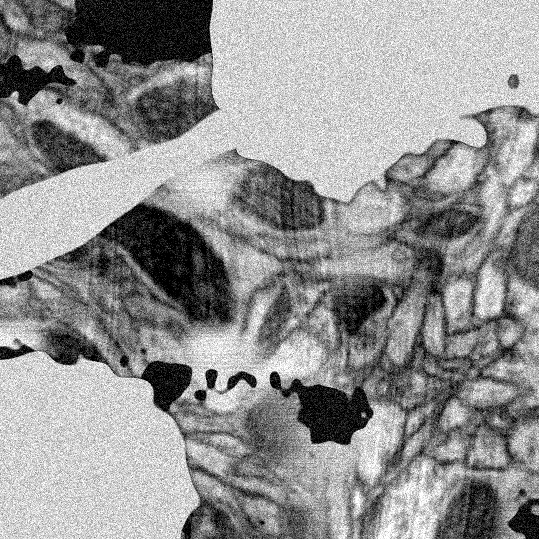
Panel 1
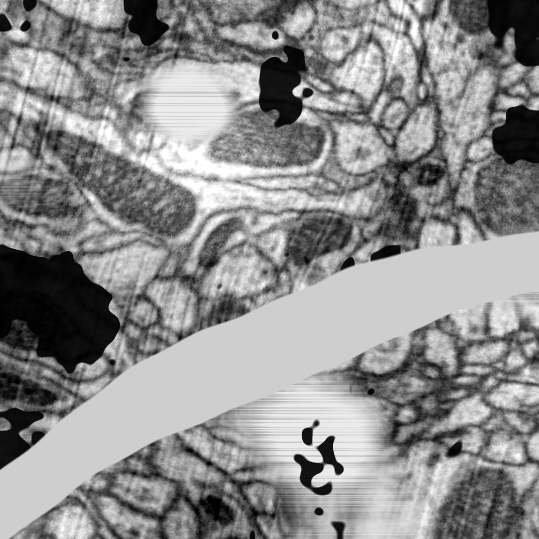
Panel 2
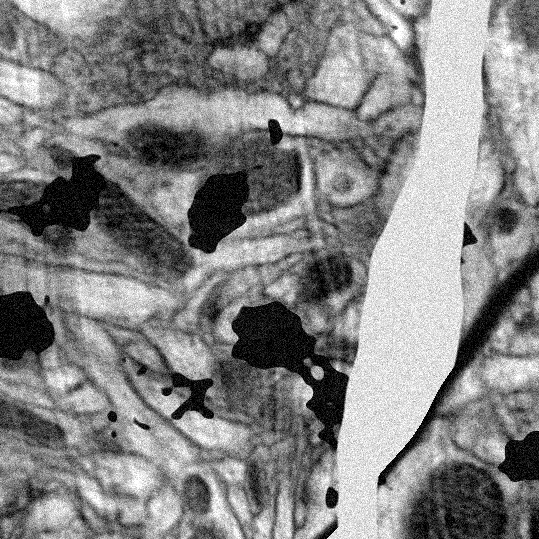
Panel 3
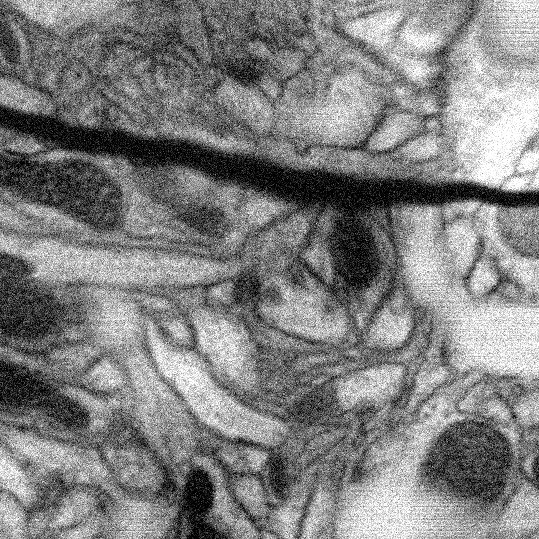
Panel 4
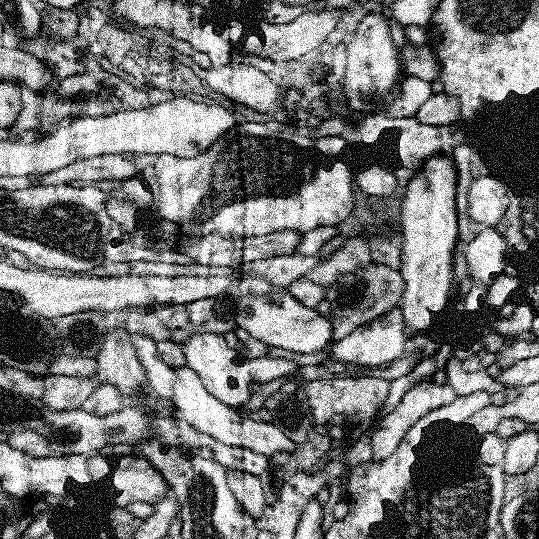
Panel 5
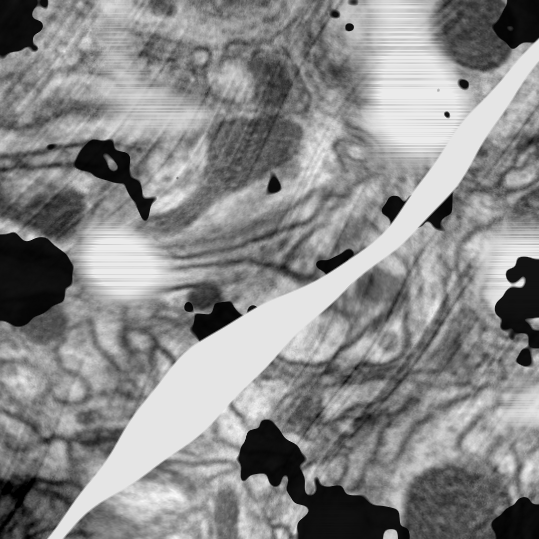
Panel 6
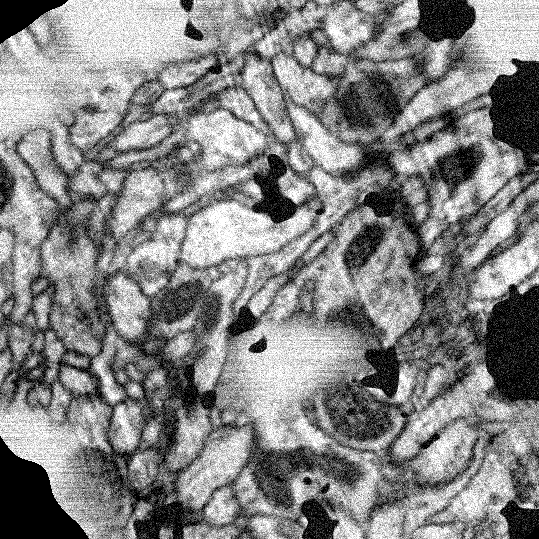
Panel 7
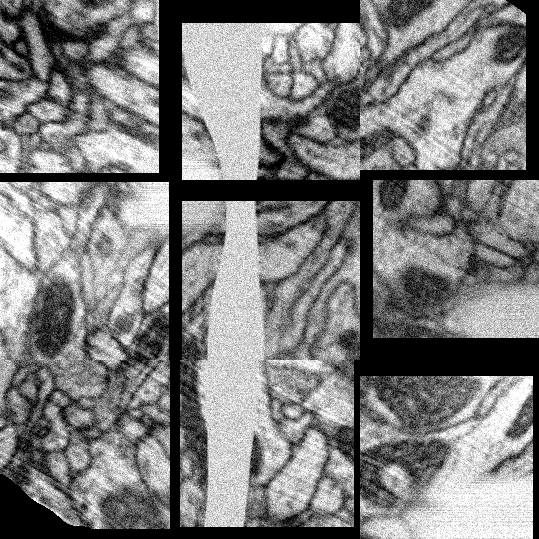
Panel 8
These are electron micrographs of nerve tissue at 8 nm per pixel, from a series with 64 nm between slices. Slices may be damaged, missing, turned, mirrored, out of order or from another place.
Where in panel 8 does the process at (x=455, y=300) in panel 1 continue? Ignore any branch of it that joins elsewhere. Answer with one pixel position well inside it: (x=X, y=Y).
(x=158, y=473)

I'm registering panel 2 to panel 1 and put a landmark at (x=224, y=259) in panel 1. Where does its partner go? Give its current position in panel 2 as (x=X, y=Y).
(x=193, y=191)

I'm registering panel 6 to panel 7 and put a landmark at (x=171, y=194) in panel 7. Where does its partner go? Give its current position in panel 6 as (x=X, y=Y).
(x=322, y=388)

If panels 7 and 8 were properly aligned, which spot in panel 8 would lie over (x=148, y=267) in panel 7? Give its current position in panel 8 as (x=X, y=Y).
(x=123, y=321)

